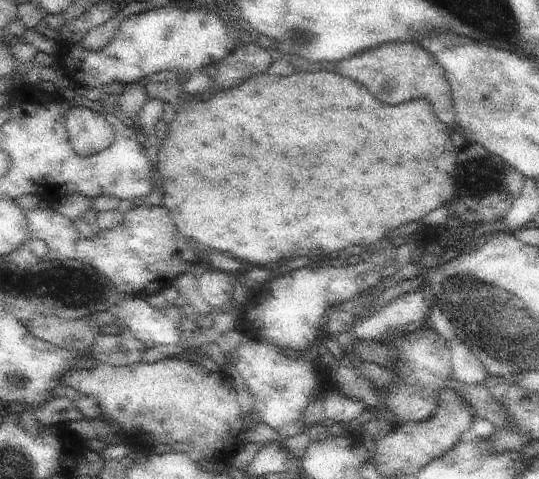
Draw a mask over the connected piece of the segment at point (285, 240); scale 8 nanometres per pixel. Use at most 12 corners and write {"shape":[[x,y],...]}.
{"shape":[[334,72],[186,97],[155,163],[242,264],[452,205],[426,99]]}

